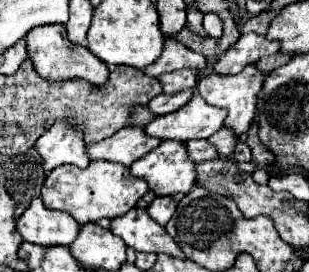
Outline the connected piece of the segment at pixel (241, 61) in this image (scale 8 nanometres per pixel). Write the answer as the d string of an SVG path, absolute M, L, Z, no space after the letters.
M242 34L234 46L230 46L214 64L214 72L222 76L232 76L242 72L248 64L258 62L264 56L276 54L280 44L266 40L260 34Z

